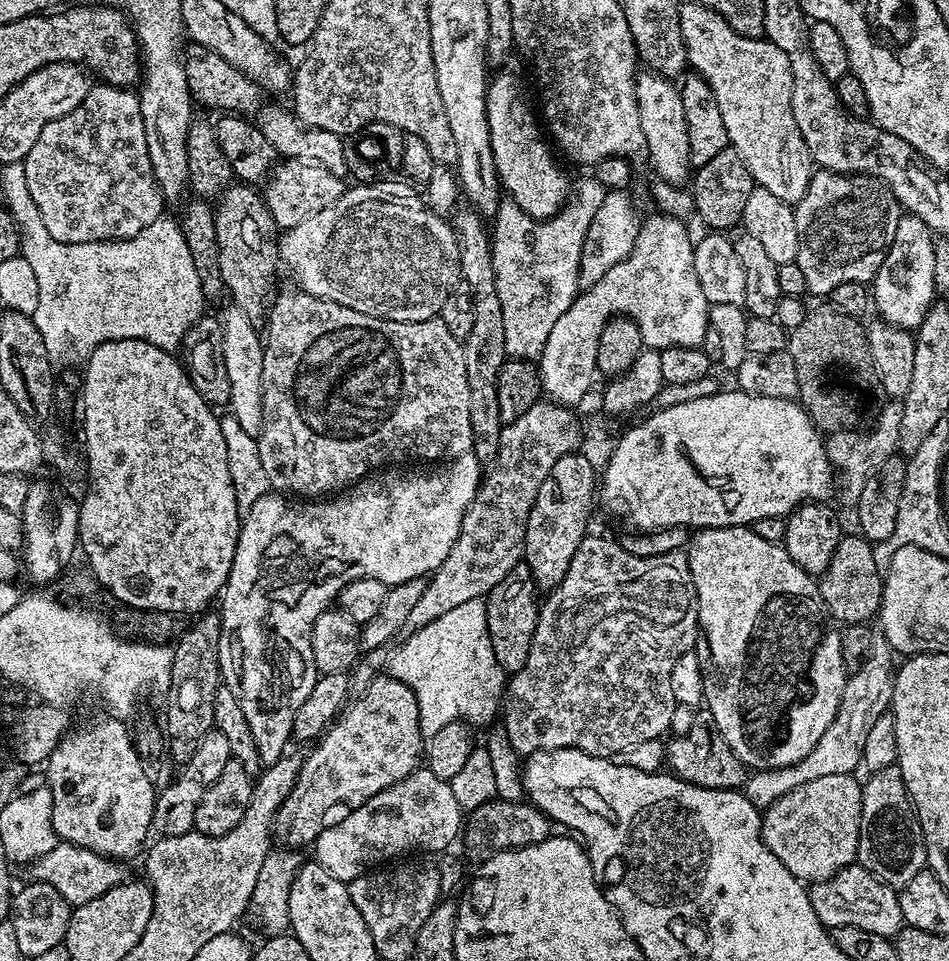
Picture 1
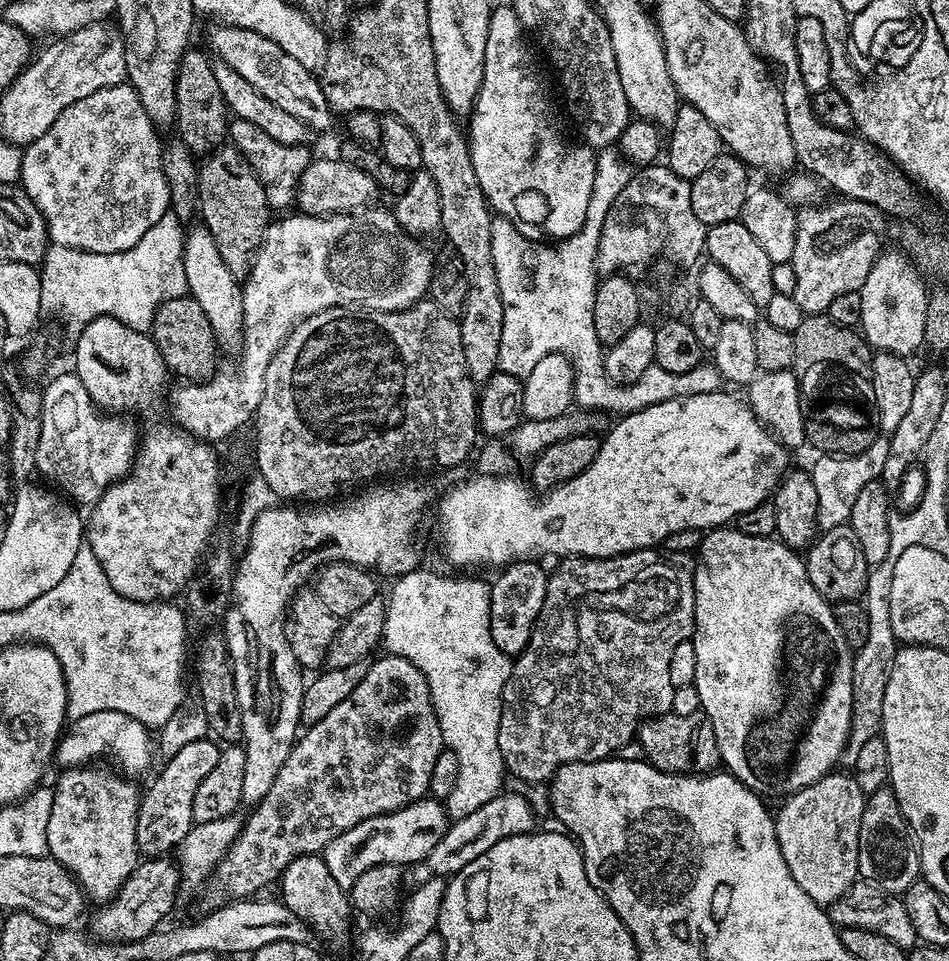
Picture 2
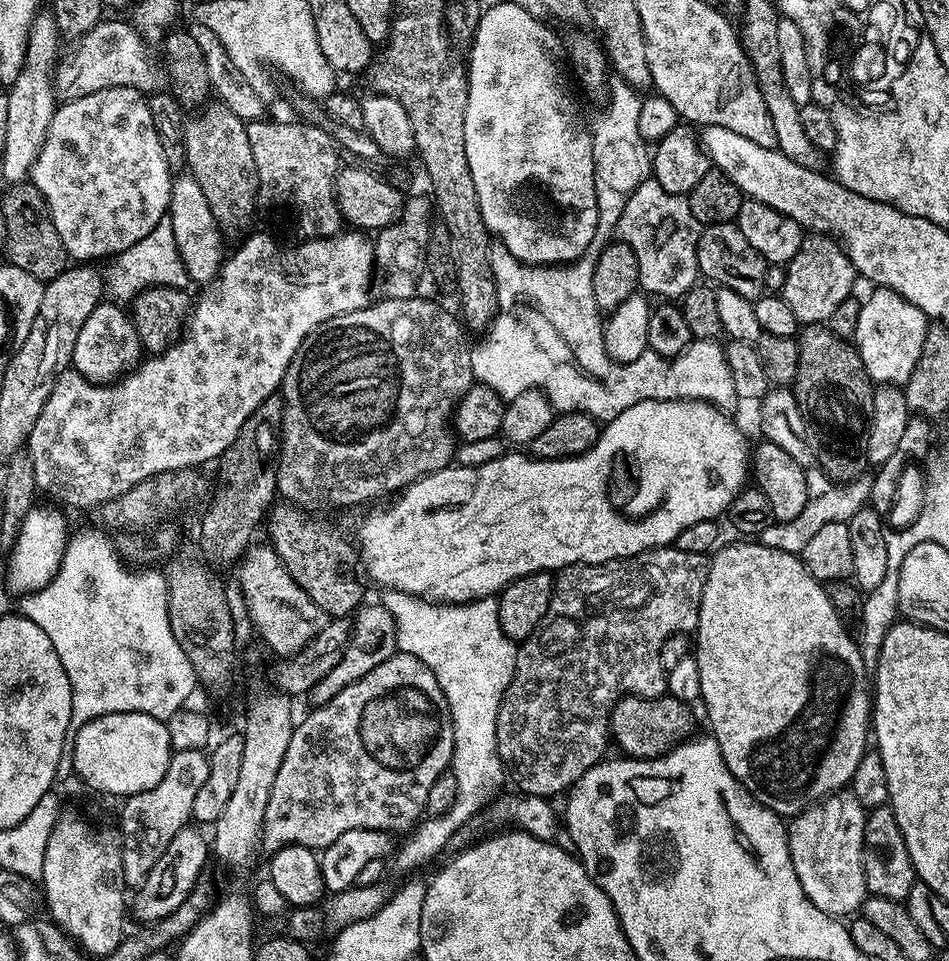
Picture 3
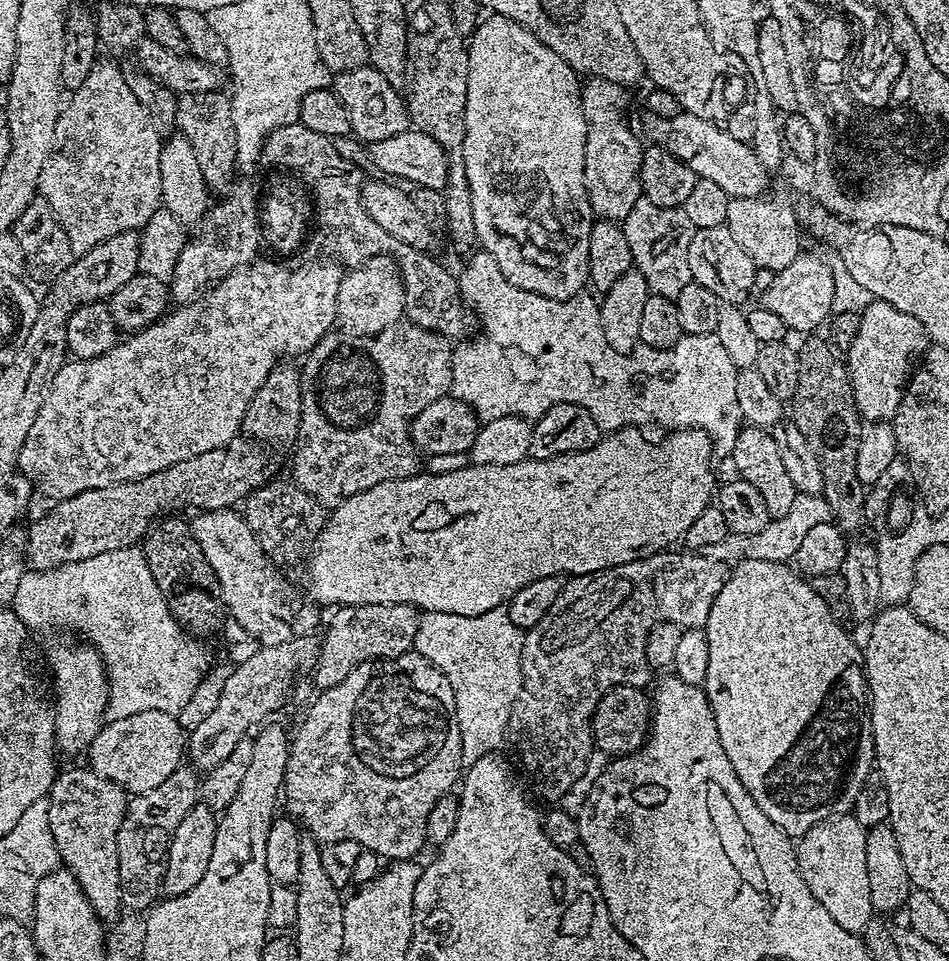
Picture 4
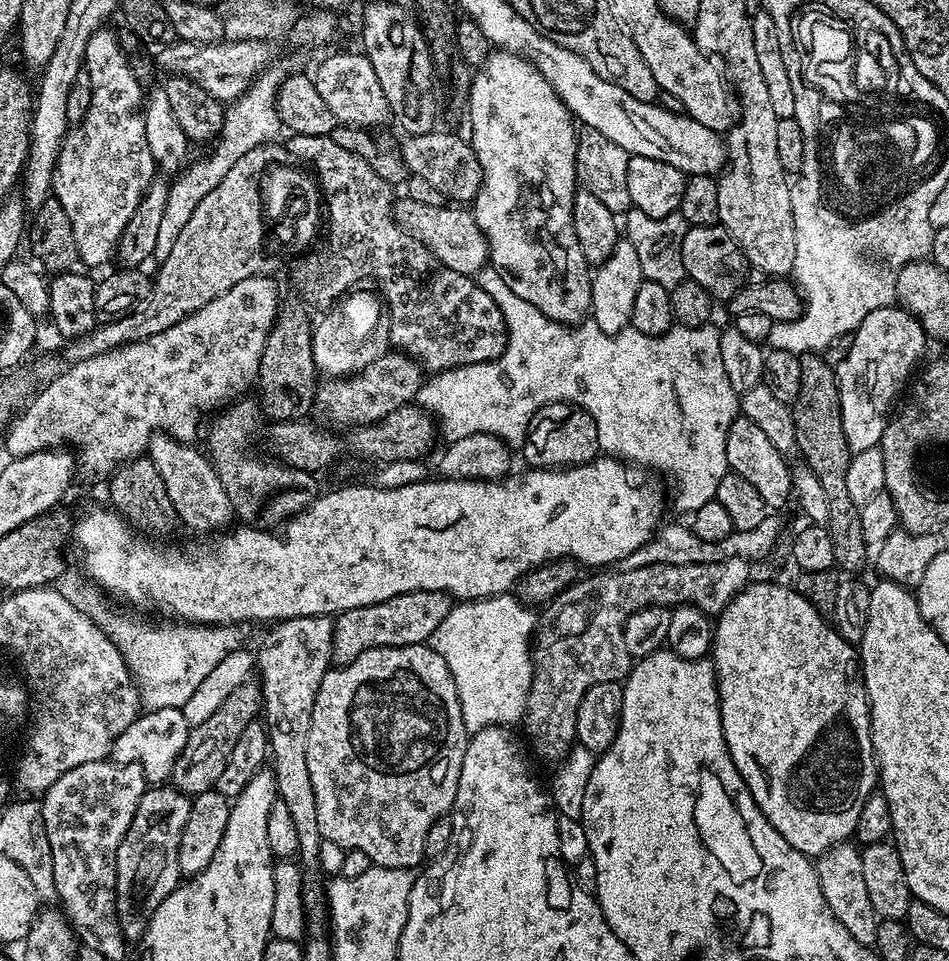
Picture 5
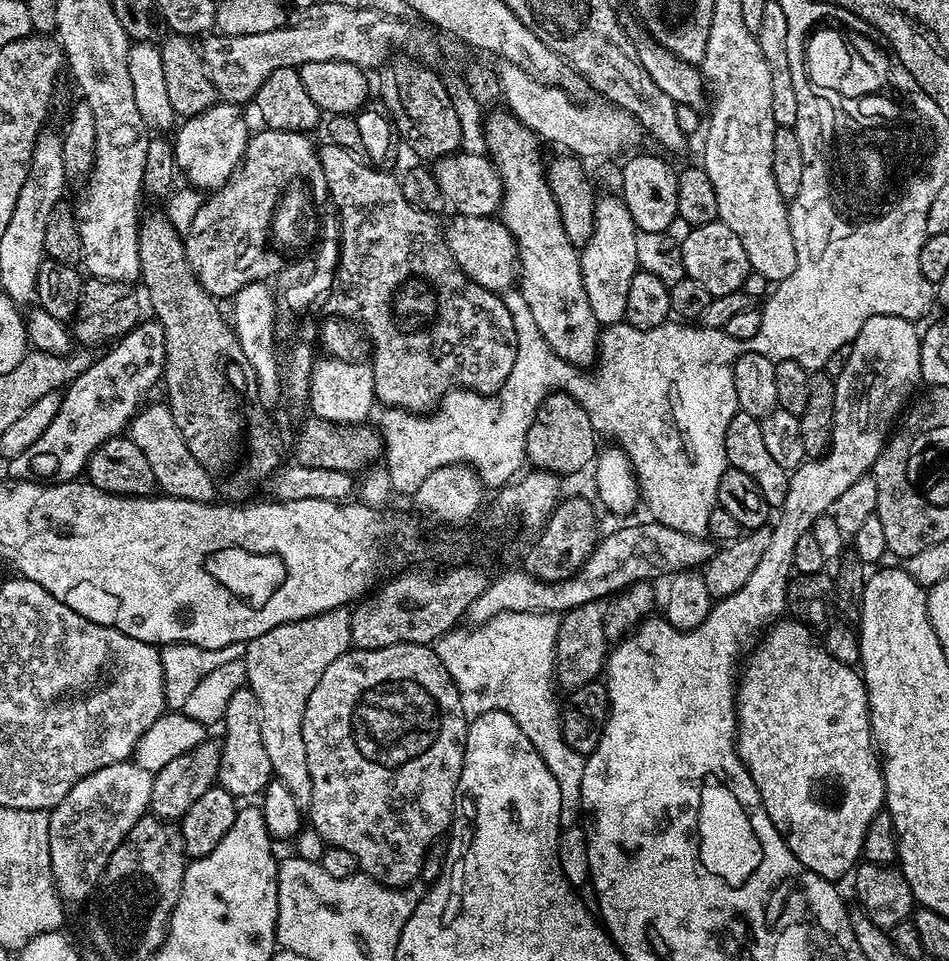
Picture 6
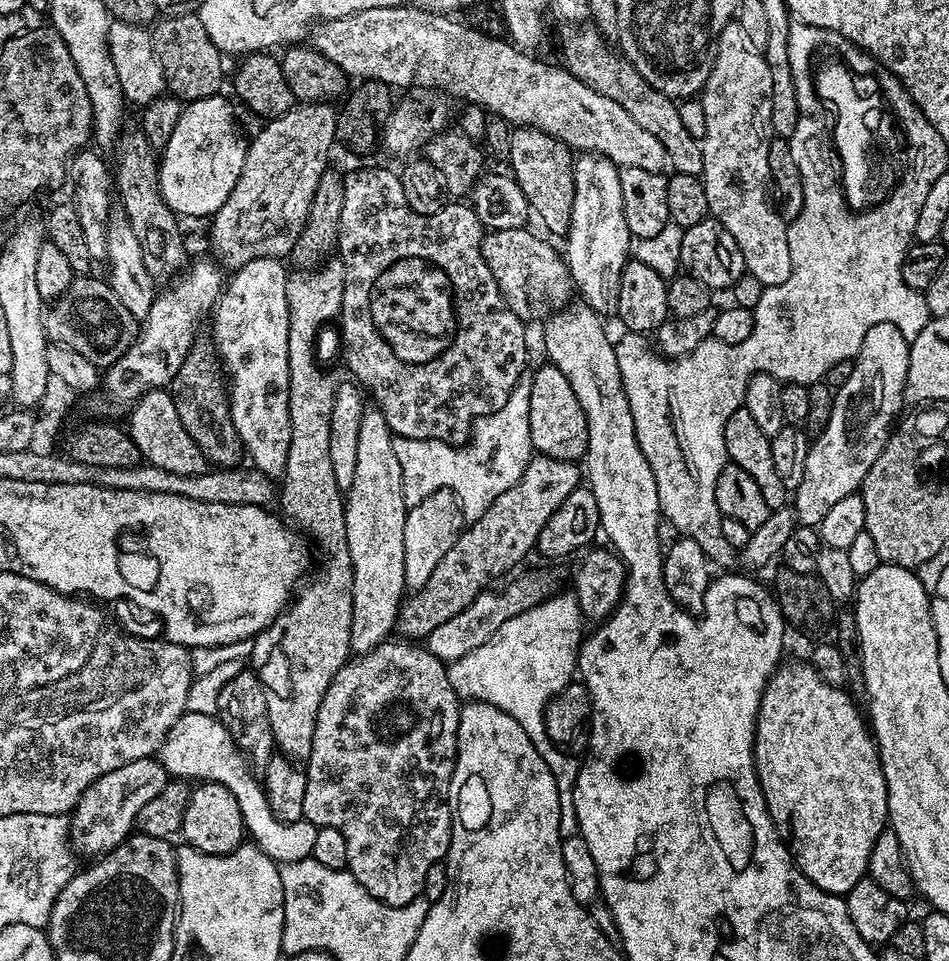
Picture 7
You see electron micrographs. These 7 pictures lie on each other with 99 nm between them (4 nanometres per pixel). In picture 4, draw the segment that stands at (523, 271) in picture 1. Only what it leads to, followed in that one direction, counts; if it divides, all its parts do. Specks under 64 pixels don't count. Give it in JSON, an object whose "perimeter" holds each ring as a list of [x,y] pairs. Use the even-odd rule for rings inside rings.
{"perimeter":[[[589,79],[582,88],[584,117],[588,120],[586,134],[586,194],[593,213],[601,220],[623,222],[642,198],[640,167],[644,148],[640,140],[628,129],[620,107],[624,104],[625,89],[609,80]],[[476,250],[471,253],[468,265],[461,272],[458,272],[460,282],[460,295],[464,298],[464,303],[474,306],[475,315],[478,317],[478,324],[484,327],[484,333],[480,337],[468,338],[463,341],[464,344],[453,347],[452,350],[452,386],[451,395],[457,400],[466,402],[480,417],[481,421],[487,422],[497,420],[498,418],[506,418],[507,416],[522,416],[529,422],[535,422],[546,410],[550,410],[550,406],[555,404],[577,404],[586,410],[590,410],[590,414],[594,418],[594,422],[598,422],[601,433],[616,432],[620,428],[631,428],[633,426],[645,426],[644,424],[661,424],[664,430],[679,430],[682,428],[701,428],[712,442],[713,449],[717,453],[731,454],[734,450],[734,438],[738,438],[742,427],[742,417],[736,410],[736,382],[735,379],[728,378],[724,380],[724,368],[726,364],[723,359],[712,360],[712,348],[714,352],[714,340],[712,336],[681,336],[680,340],[674,346],[669,348],[645,348],[637,346],[630,352],[615,352],[606,342],[606,338],[602,334],[602,322],[600,321],[600,305],[595,295],[581,294],[570,298],[569,300],[551,300],[545,296],[534,294],[530,290],[522,290],[518,286],[514,286],[502,274],[502,270],[498,270],[498,262],[494,262],[494,258],[490,253],[483,250]]]}

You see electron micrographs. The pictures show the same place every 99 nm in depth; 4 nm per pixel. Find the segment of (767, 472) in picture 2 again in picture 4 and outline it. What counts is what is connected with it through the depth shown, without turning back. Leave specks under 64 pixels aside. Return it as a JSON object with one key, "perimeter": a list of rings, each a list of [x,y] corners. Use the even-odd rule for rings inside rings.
{"perimeter":[[[639,427],[620,428],[609,432],[590,450],[571,452],[565,456],[555,456],[549,460],[519,460],[510,466],[494,466],[493,464],[474,464],[469,462],[464,469],[452,470],[446,474],[413,474],[401,480],[387,480],[378,486],[370,486],[370,490],[362,490],[362,494],[354,494],[354,498],[346,498],[346,502],[335,505],[325,519],[319,536],[315,537],[314,547],[307,557],[308,592],[317,605],[332,604],[410,604],[424,612],[445,612],[446,614],[462,614],[477,616],[486,614],[495,608],[503,608],[508,600],[522,586],[530,586],[537,578],[547,576],[574,577],[585,576],[591,572],[601,572],[626,562],[641,560],[673,547],[672,544],[683,541],[686,530],[702,510],[713,503],[714,493],[718,488],[718,479],[712,473],[712,456],[714,449],[711,440],[701,428],[682,428],[667,433],[665,440],[655,444],[643,436]]]}

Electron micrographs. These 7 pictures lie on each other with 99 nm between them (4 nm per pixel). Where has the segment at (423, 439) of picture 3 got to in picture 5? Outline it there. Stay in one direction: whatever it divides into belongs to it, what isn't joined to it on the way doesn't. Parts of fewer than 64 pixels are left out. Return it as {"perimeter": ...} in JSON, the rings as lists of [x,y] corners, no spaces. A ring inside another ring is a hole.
{"perimeter":[[[389,352],[355,374],[325,379],[317,387],[314,408],[330,423],[337,424],[332,425],[337,429],[351,430],[361,424],[377,424],[379,420],[386,418],[386,414],[398,410],[404,404],[413,403],[423,381],[423,369],[411,356]]]}

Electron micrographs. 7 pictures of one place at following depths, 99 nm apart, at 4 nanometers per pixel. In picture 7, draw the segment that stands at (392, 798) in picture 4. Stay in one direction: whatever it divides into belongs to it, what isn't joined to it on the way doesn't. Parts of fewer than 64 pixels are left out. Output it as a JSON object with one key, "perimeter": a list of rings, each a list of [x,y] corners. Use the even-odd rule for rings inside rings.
{"perimeter":[[[412,642],[392,643],[382,643],[366,653],[349,659],[348,663],[342,666],[342,670],[334,674],[322,698],[322,706],[318,706],[318,718],[314,726],[314,746],[306,762],[308,781],[302,810],[304,819],[309,820],[317,828],[333,828],[344,835],[348,855],[347,871],[351,872],[352,877],[371,896],[390,906],[406,906],[406,902],[414,902],[414,898],[418,898],[423,893],[426,873],[430,871],[430,866],[441,863],[447,857],[448,847],[452,841],[450,782],[456,765],[456,743],[462,701],[450,682],[445,661],[434,658],[434,654],[430,654],[427,647],[417,646]]]}

